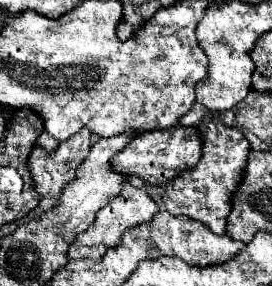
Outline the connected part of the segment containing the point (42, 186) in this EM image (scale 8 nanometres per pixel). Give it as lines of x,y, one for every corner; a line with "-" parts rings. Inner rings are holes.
85,129
67,141
61,141
61,147
53,153
35,147
29,155
29,175
35,193
41,197
57,197
61,187
75,177
75,171
89,155
89,149
91,133

